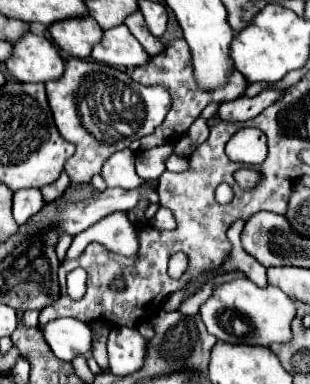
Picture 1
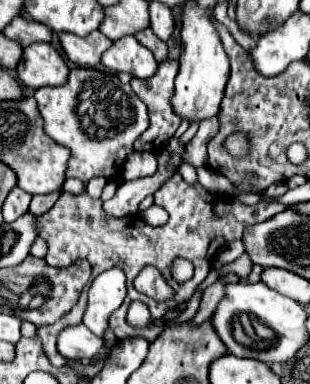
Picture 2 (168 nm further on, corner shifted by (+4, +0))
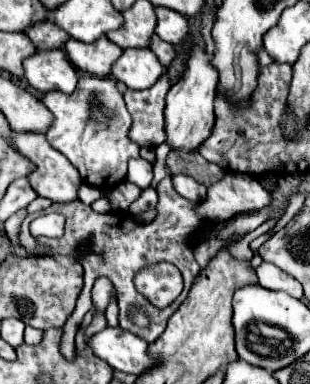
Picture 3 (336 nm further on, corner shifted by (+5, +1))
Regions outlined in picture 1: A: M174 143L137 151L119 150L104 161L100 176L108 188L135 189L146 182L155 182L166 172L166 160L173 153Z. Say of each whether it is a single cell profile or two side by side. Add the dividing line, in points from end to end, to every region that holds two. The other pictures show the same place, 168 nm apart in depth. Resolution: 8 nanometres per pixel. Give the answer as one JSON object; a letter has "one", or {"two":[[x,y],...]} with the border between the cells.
{"A":{"two":[[135,153],[133,155],[135,171],[147,181]]}}

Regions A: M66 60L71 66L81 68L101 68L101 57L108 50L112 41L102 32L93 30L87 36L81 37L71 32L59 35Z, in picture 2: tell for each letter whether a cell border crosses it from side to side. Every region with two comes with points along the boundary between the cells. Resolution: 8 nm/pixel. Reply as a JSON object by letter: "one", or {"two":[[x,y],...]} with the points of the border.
{"A":"one"}

